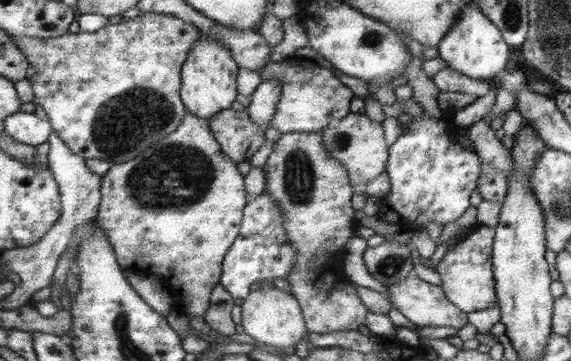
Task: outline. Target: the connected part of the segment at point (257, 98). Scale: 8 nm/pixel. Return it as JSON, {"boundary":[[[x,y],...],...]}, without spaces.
{"boundary":[[[266,79],[266,81],[261,81],[249,96],[250,102],[245,110],[251,123],[254,123],[262,131],[270,127],[270,119],[276,113],[275,108],[280,98],[279,94],[278,81]]]}

